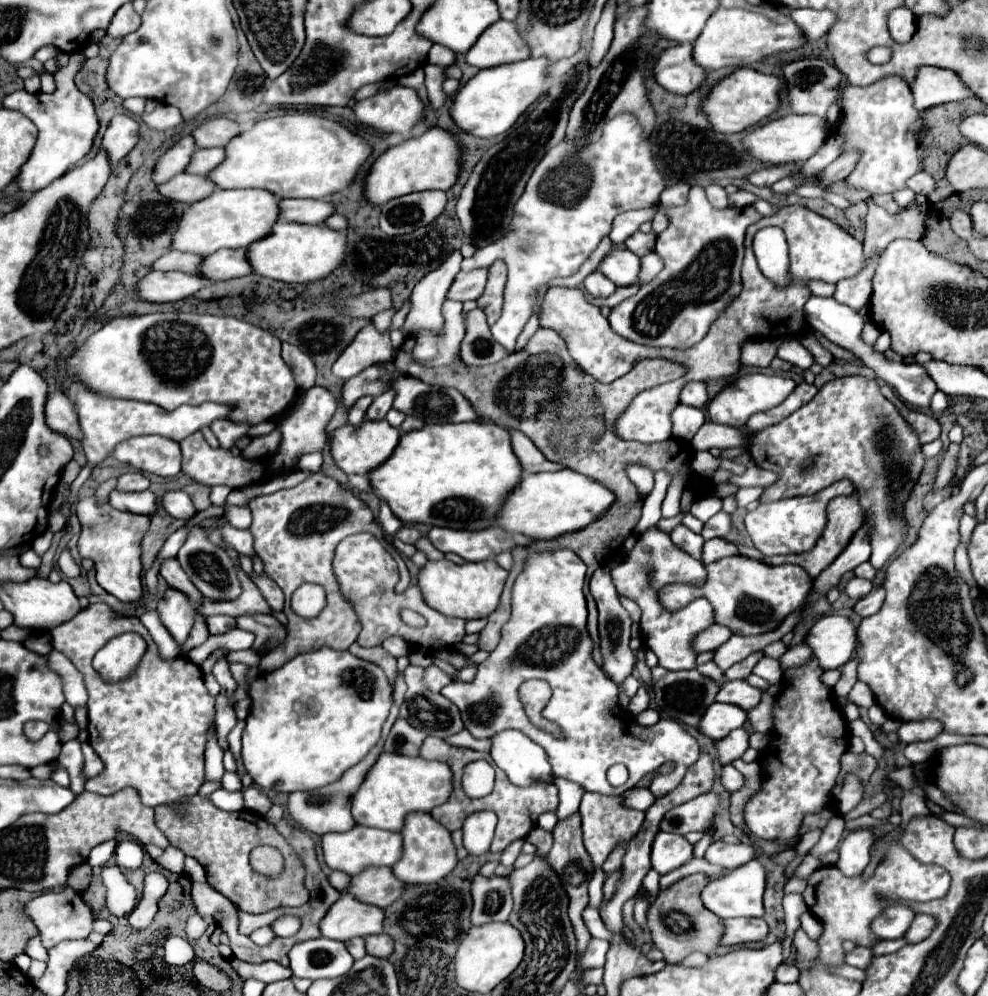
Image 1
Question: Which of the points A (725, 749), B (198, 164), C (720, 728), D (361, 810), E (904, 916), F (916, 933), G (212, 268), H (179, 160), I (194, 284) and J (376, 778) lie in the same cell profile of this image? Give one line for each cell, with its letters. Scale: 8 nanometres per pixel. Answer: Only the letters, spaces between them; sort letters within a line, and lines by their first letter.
A
B
C
D J
E
F
G
H
I

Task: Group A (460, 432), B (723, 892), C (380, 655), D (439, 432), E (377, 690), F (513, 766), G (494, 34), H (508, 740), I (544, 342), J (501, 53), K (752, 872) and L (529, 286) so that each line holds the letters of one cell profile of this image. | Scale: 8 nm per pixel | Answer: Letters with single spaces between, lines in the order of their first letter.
A D
B K
C
E
F H
G J
I
L

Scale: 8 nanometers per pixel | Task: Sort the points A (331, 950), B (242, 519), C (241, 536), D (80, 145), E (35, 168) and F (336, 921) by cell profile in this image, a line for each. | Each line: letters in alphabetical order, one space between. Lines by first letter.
A
B
C
D E
F

